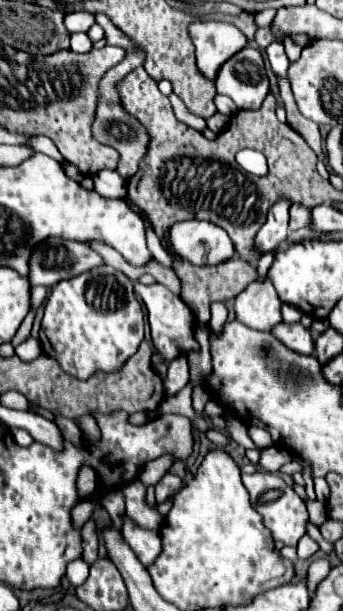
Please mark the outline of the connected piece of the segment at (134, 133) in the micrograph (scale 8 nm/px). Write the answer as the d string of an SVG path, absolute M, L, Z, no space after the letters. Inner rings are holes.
M126 51L126 59L122 63L118 63L116 67L112 67L106 73L106 77L102 77L100 83L98 83L98 107L96 107L96 115L94 115L94 123L92 123L92 135L100 143L106 143L106 145L114 147L120 153L118 173L120 173L122 179L130 179L136 173L136 169L138 169L136 165L140 163L140 159L146 153L148 135L146 135L144 127L134 117L128 117L124 113L124 109L120 107L118 93L116 93L116 83L122 81L134 67L140 67L140 65L142 65L142 57L136 51Z

